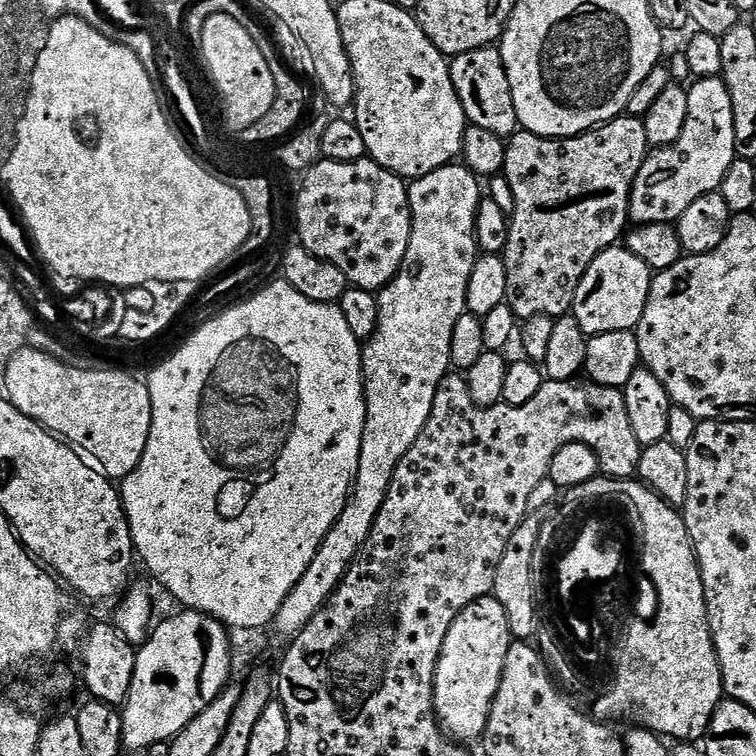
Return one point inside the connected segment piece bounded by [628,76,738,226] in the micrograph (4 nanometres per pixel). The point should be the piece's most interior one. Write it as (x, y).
(672, 179)

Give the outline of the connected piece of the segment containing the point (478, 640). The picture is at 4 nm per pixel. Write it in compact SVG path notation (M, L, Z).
M491 594L470 602L470 606L454 618L446 642L442 642L434 686L436 718L445 736L456 742L479 741L483 737L488 711L500 685L500 671L508 647L513 643L506 610L502 610L502 604Z

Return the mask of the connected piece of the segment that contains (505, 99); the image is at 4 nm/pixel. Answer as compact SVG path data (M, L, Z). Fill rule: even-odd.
M496 46L470 50L461 56L451 57L452 85L462 102L462 110L469 124L488 130L490 134L507 138L517 131L518 121L514 98L510 94L510 78L506 78L500 49Z

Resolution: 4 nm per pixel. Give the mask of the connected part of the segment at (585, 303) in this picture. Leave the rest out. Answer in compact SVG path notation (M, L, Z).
M615 244L596 256L575 292L571 315L585 335L615 330L633 331L646 308L653 271L626 246Z

